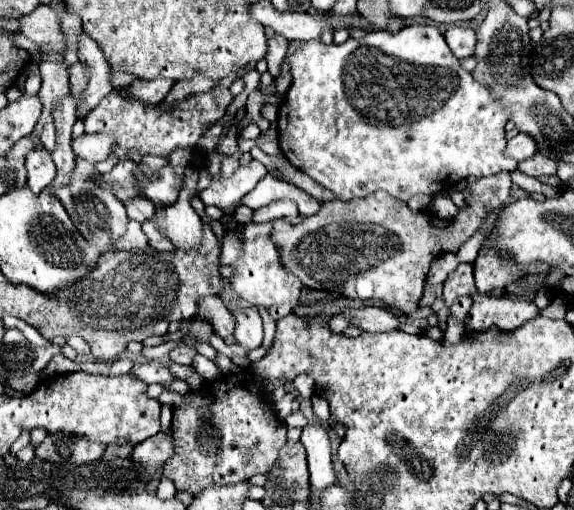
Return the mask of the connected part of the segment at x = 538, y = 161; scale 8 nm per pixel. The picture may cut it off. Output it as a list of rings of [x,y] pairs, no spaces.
[[[533,155],[531,159],[525,159],[525,161],[521,161],[517,169],[519,169],[519,171],[523,171],[525,175],[531,175],[531,177],[555,175],[555,171],[557,171],[557,161],[553,161],[553,159],[547,159],[547,157]]]

